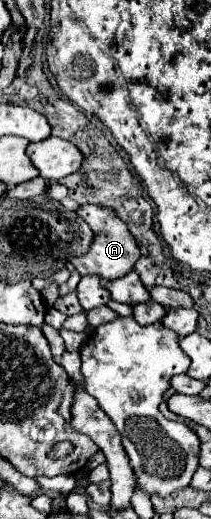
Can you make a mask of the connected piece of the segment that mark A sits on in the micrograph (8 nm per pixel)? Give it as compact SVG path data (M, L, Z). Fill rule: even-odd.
M81 205L77 209L77 215L91 227L95 237L93 237L89 251L85 255L73 259L73 267L81 275L99 275L103 279L116 279L129 273L133 269L133 265L137 263L137 259L141 257L141 253L139 253L137 241L129 233L127 225L111 209L101 207L101 205Z

